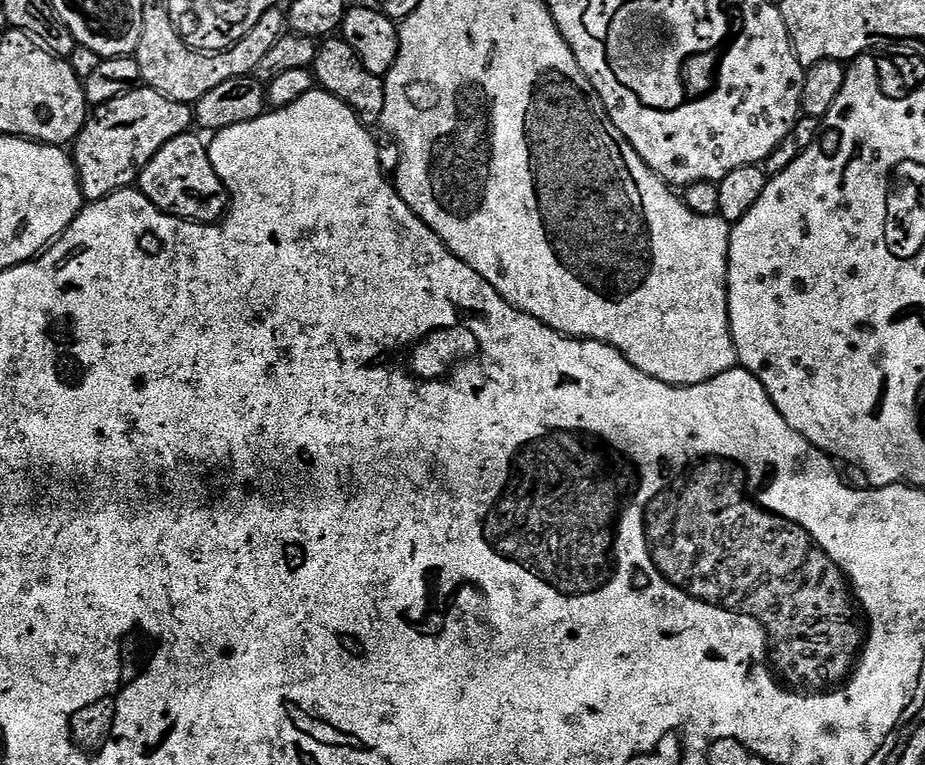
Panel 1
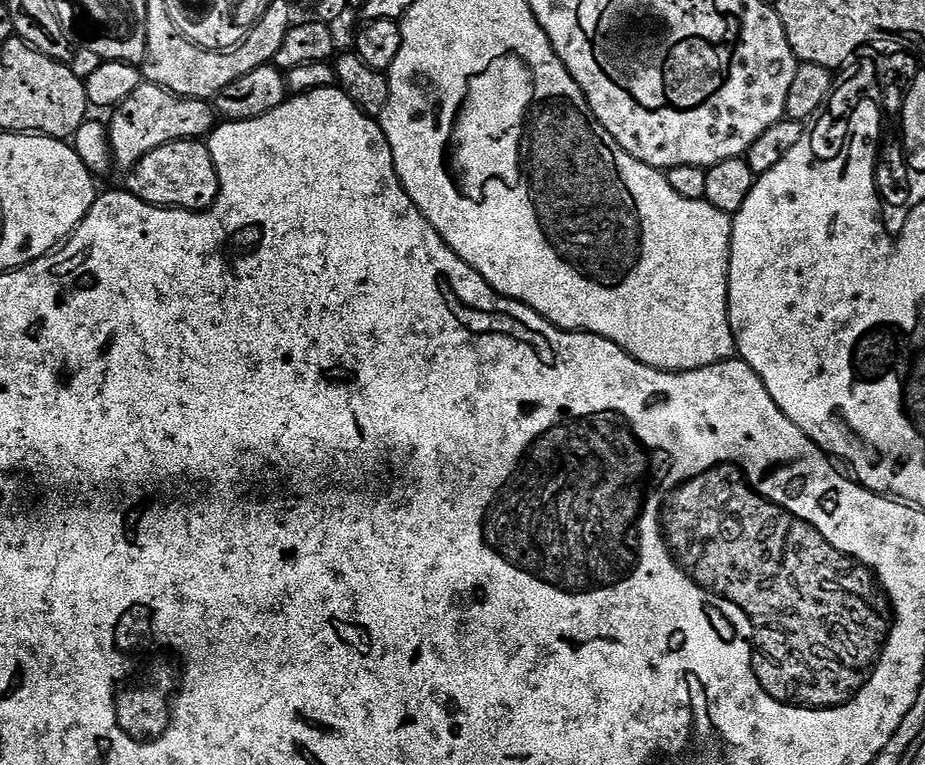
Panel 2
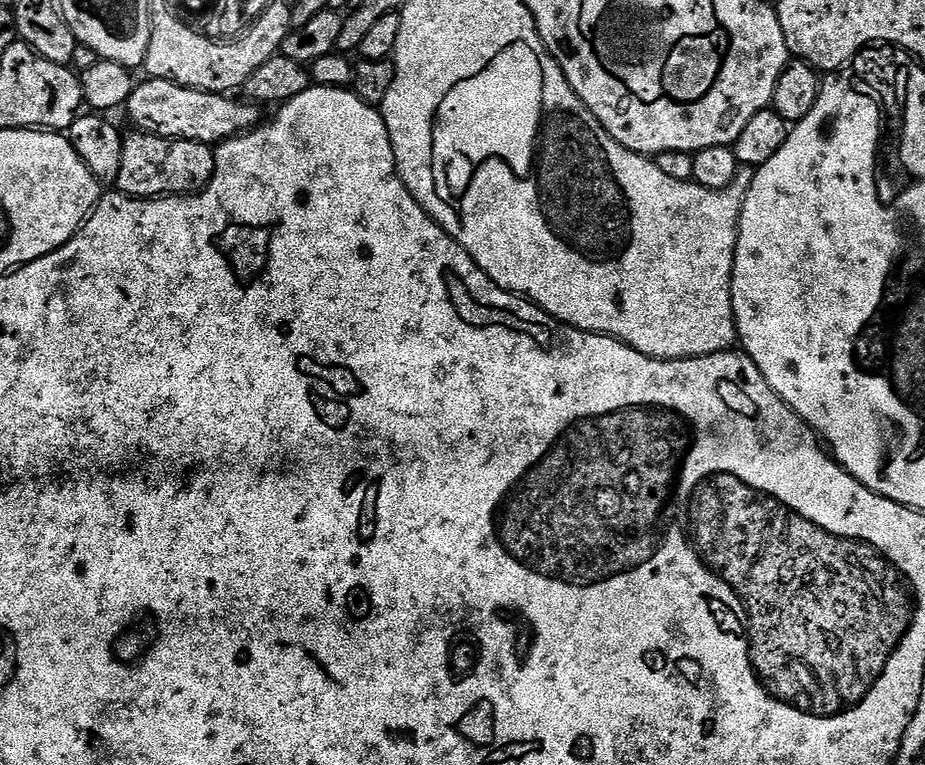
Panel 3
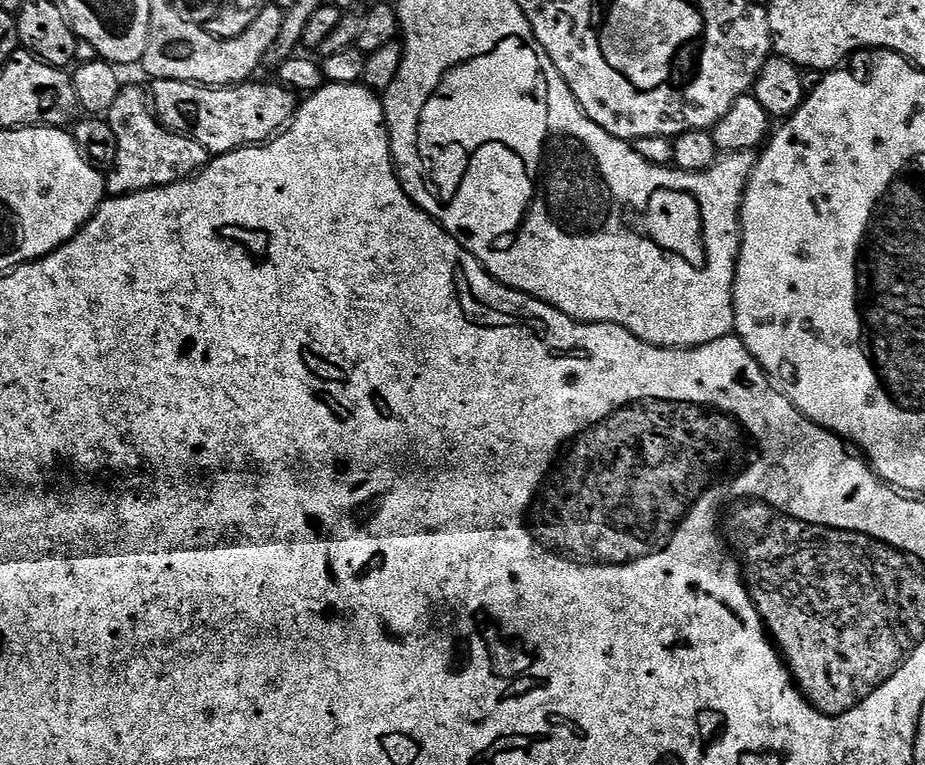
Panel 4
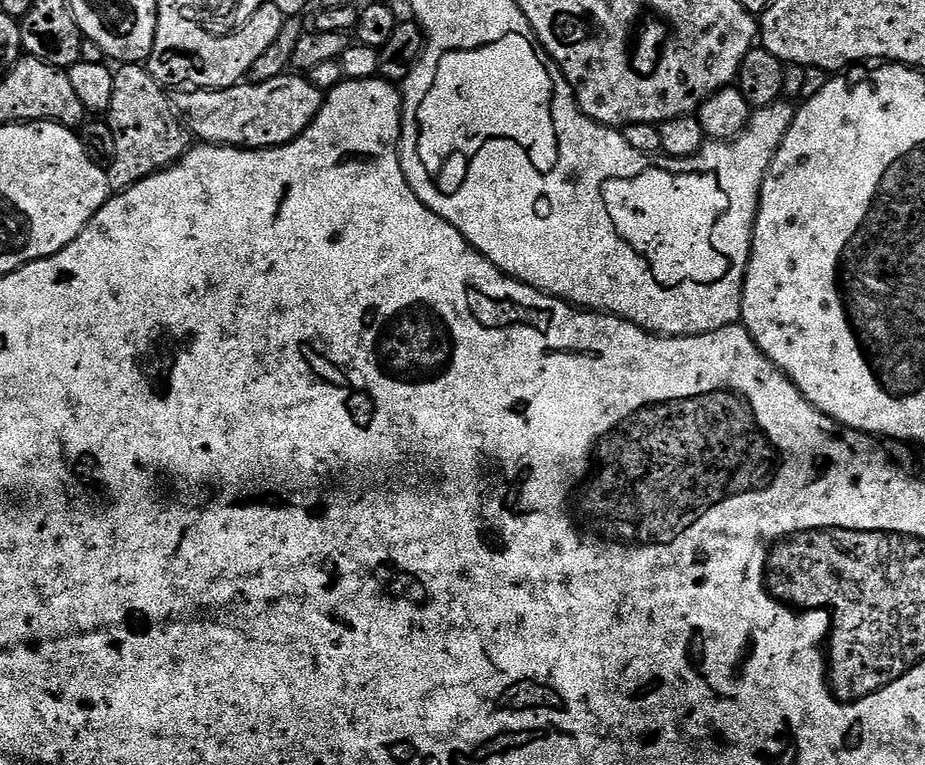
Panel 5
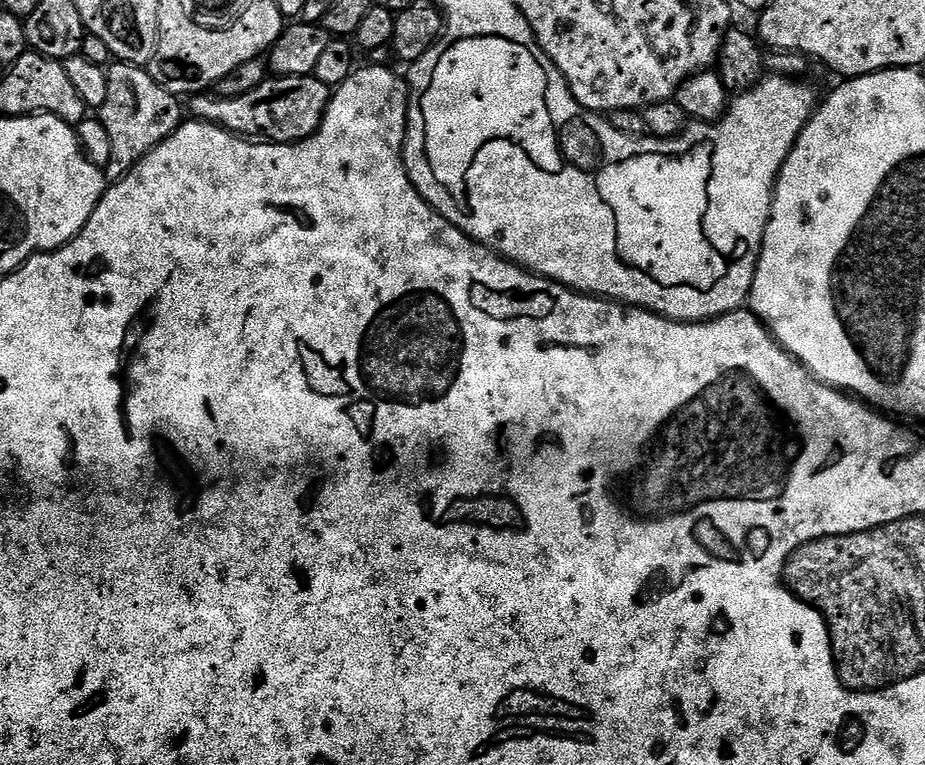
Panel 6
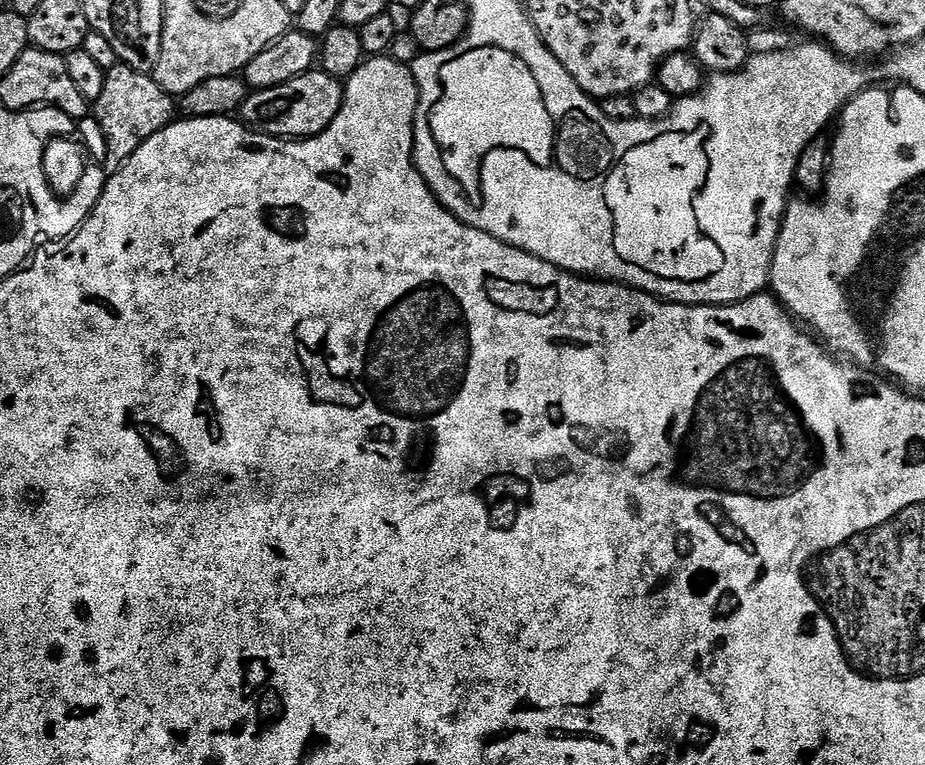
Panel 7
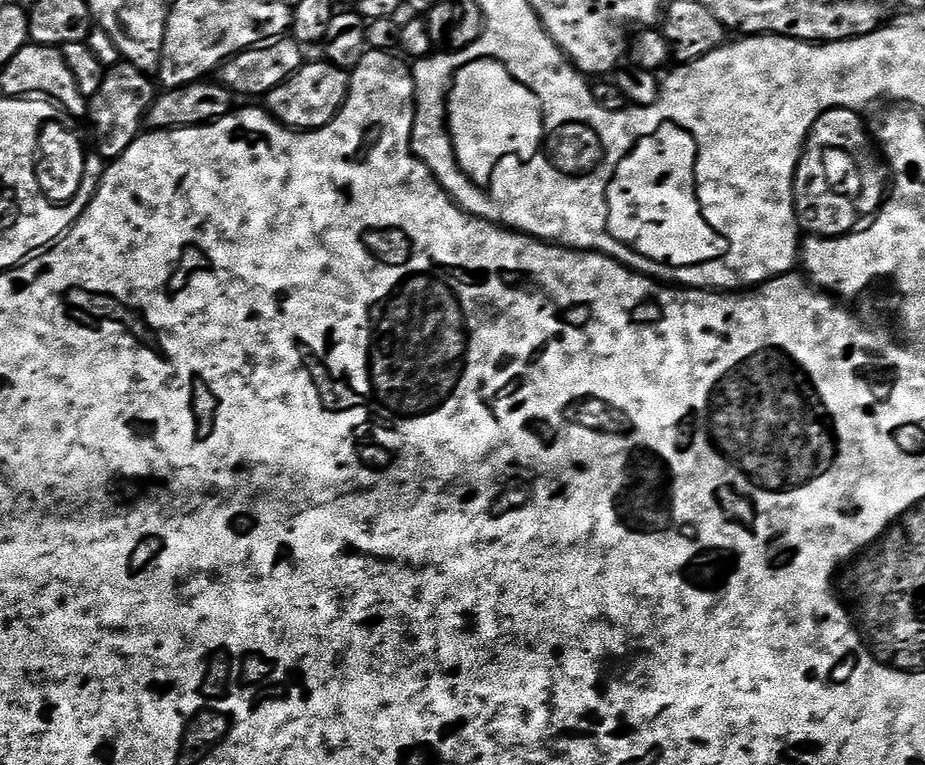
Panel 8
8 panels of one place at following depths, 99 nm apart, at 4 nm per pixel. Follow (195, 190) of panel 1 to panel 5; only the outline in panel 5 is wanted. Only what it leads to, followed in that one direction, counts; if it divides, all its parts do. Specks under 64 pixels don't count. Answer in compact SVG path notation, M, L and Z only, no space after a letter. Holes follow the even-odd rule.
M143 63L120 64L113 71L112 77L114 94L110 98L106 123L113 132L114 154L106 171L108 187L117 193L125 192L139 180L145 180L179 160L190 147L190 133L176 115L164 85L148 73Z

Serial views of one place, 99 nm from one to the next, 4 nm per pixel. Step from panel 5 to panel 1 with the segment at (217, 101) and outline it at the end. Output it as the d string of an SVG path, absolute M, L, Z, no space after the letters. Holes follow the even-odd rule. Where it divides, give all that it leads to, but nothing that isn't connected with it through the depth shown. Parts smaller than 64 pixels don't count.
M147 86L133 87L118 98L99 105L74 141L76 172L80 175L85 201L101 200L111 192L129 187L138 166L175 136L185 135L189 131L188 123L191 125L193 120L194 112L189 105L171 100Z

